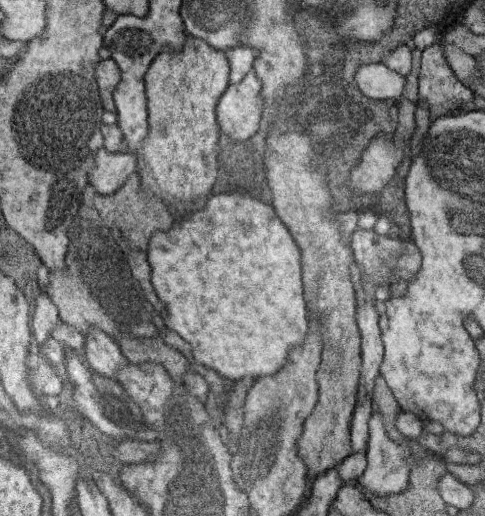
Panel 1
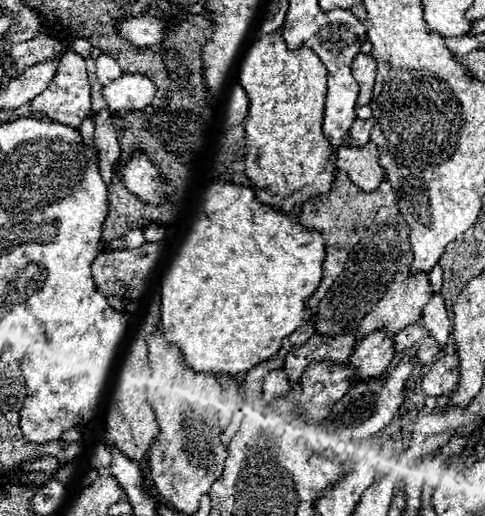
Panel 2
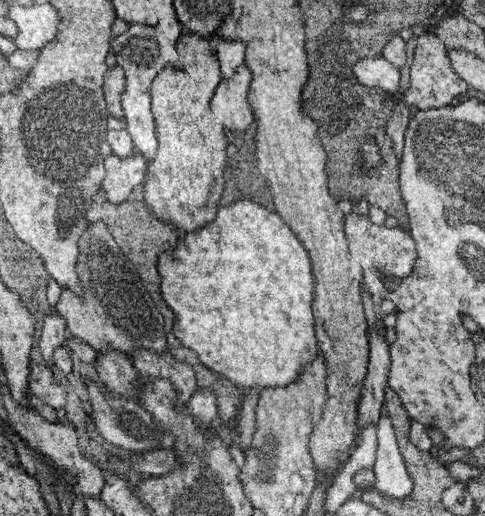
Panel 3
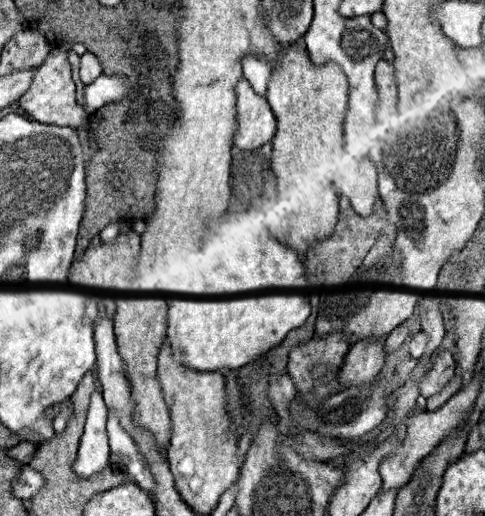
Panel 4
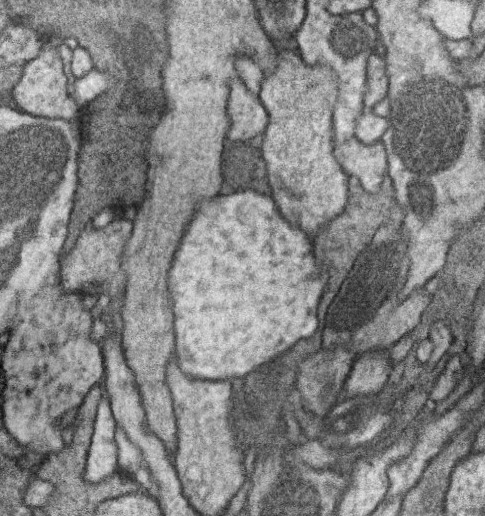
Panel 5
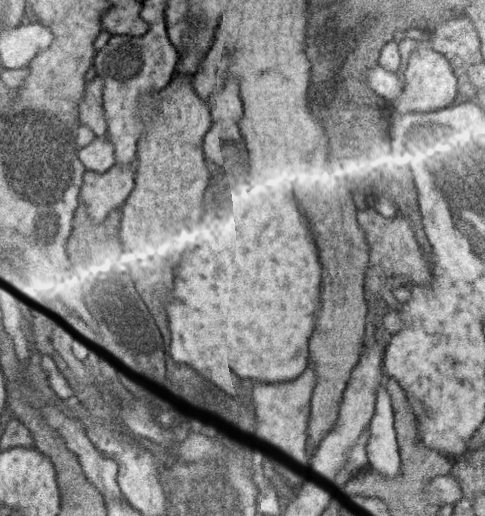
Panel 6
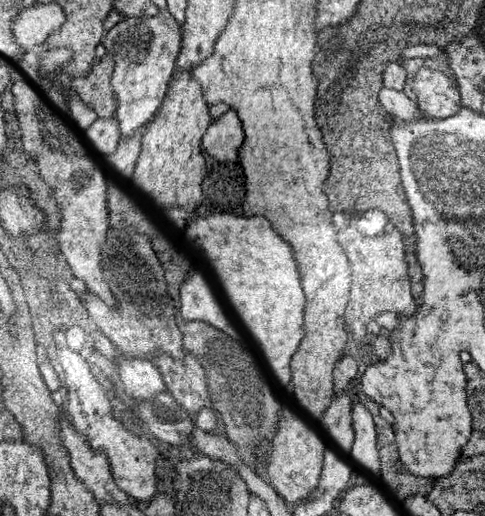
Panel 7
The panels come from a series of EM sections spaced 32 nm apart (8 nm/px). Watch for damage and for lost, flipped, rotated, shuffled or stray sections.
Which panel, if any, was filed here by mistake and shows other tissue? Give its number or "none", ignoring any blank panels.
none

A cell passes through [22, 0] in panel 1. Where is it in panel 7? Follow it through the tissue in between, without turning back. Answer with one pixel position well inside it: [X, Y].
[32, 28]

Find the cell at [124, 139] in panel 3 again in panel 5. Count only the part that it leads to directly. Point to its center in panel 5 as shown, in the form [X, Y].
[369, 129]

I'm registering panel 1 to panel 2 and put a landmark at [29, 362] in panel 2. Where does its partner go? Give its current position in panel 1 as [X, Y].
[473, 358]

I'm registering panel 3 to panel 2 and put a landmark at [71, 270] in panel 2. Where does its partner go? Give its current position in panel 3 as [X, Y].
[433, 251]

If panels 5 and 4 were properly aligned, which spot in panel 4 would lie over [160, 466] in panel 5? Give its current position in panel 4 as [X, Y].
[152, 458]

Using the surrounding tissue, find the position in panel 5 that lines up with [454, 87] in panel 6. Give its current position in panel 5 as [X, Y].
[16, 93]

